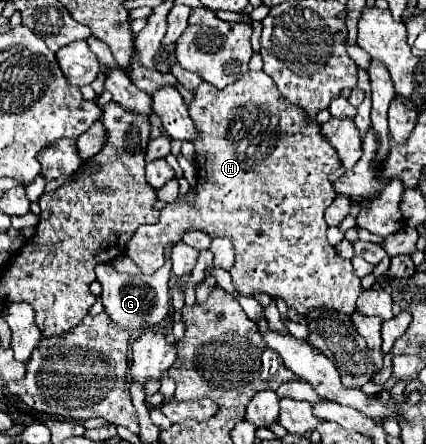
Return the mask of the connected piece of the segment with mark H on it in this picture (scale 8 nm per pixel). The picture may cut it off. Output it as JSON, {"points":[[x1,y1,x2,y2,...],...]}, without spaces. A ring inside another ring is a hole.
{"points":[[248,70,238,82,226,86,224,90,216,90,216,88,210,86,208,82,202,82,202,84,194,90,194,100,190,102,188,112,190,112,190,118,192,118,196,130,200,132,200,138,196,138,196,140,192,142,194,148,196,148,196,152,194,152,194,168,196,168,196,198,194,198,194,204,190,206,190,204,186,202,186,196,182,196,182,194,178,196,176,202,166,204,164,210,160,212,160,220,158,220,156,224,140,226,140,228,134,232,134,236,132,236,132,238,128,240,128,244,126,244,126,256,128,256,134,264,138,264,138,268,140,268,144,274,154,274,154,272,165,263,166,247,169,244,176,245,179,243,187,230,200,230,200,232,204,232,204,234,208,234,208,236,226,236,226,238,232,240,234,250,236,250,236,264,234,264,234,268,230,270,230,274,232,274,234,286,238,288,238,292,240,292,242,296,250,296,254,290,264,292,264,294,270,294,270,296,274,296,274,298,276,298,276,294,280,294,280,298,286,300,288,308,296,310,300,316,304,316,306,312,310,312,310,310,314,310,314,308,320,308,320,306,334,308,334,310,338,310,338,312,342,312,342,314,346,314,346,316,352,316,352,314,356,312,356,298,358,298,360,292,362,292,360,278,354,274,352,262,340,258,338,252,334,250,334,246,330,246,330,242,326,240,328,224,326,224,326,220,324,220,324,210,326,210,326,206,330,206,330,204,334,202,334,198,336,198,336,192,334,192,334,188,332,188,328,176,330,176,330,172,338,170,342,164,340,164,340,158,338,158,334,146,328,142,326,136,322,136,320,124,318,124,316,120,310,120,308,114,306,114,300,106,294,106,292,102,284,100,284,98,280,96,280,92,278,92,274,80,272,80,266,72,252,72,252,70],[258,144,260,144,260,146,266,144,266,152,262,152,262,150,258,152],[270,144,276,144,276,146,272,148,272,152,268,150]]}

